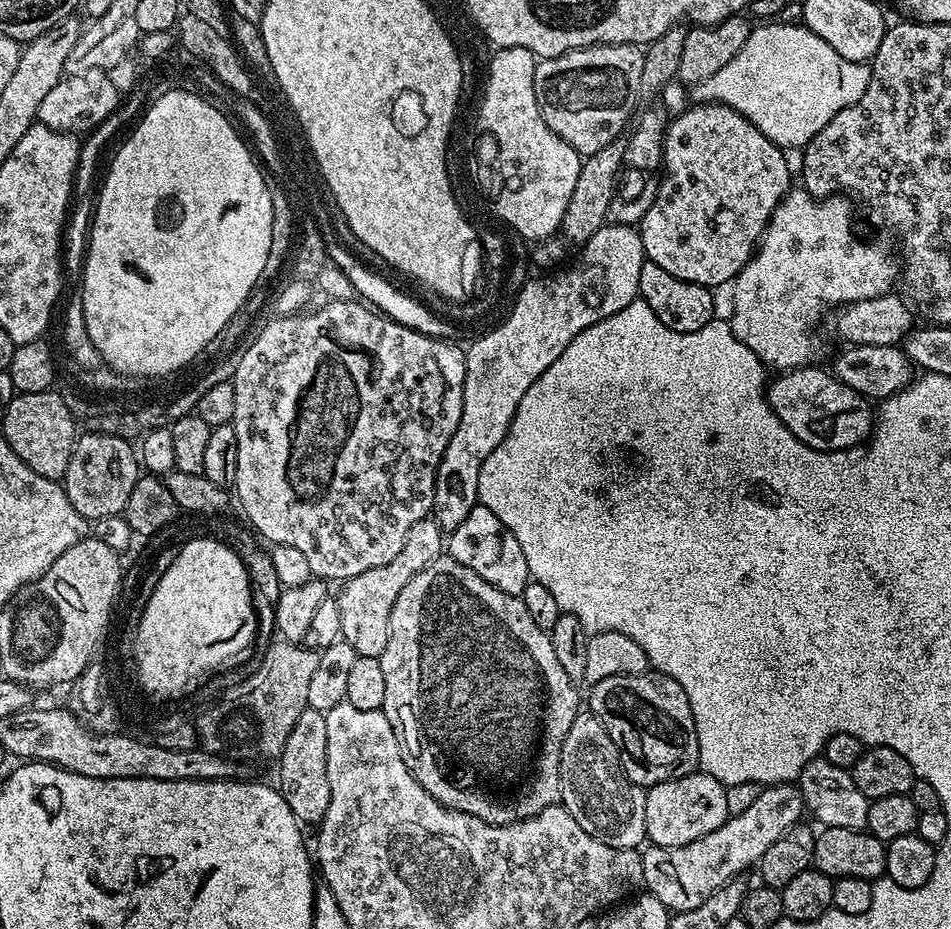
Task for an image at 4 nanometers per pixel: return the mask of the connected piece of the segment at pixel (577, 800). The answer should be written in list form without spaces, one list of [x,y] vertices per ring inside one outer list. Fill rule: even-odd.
[[[581,710],[577,712],[570,730],[560,747],[560,799],[559,803],[598,842],[606,842],[611,848],[639,849],[645,843],[644,827],[646,826],[646,791],[639,784],[632,784],[620,764],[620,754],[616,743],[610,738],[606,726],[594,713]]]

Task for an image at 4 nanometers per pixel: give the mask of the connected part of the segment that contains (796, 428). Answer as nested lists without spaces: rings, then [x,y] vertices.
[[[805,366],[784,370],[769,388],[766,388],[768,407],[780,419],[789,437],[799,443],[808,444],[820,452],[842,452],[845,448],[854,448],[863,445],[874,431],[874,408],[869,397],[858,394],[850,386],[843,384],[831,371]]]

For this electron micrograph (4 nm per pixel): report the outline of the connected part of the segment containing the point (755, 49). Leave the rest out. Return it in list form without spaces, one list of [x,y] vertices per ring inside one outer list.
[[[764,22],[753,27],[746,46],[710,78],[695,85],[696,100],[725,104],[742,114],[766,138],[785,150],[803,149],[846,106],[858,102],[872,77],[871,67],[847,60],[818,34],[798,25]]]

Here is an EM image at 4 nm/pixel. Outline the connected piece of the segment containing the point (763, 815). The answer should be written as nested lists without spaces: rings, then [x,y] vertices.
[[[795,783],[773,784],[765,787],[761,791],[760,797],[747,810],[742,810],[742,814],[737,816],[729,816],[722,826],[718,826],[718,830],[714,830],[694,842],[686,842],[686,846],[645,847],[642,852],[643,887],[654,898],[658,898],[658,902],[665,904],[669,913],[694,910],[698,906],[702,906],[702,902],[706,902],[706,898],[710,898],[710,894],[714,894],[724,884],[728,884],[744,874],[740,872],[746,871],[751,864],[752,867],[759,865],[762,854],[766,854],[766,850],[770,850],[770,846],[774,842],[778,842],[778,838],[782,834],[801,823],[803,816],[800,815],[805,815],[805,812],[804,796]]]

